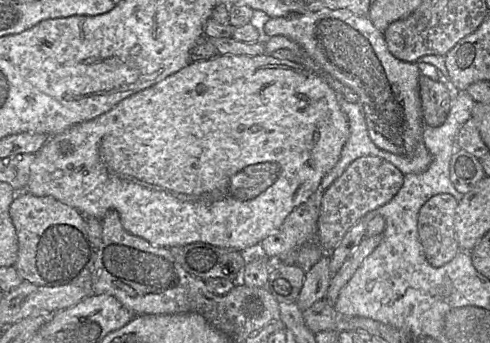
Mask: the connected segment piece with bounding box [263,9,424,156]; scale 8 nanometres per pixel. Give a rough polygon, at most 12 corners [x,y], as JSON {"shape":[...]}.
{"shape":[[367,16],[270,18],[358,95],[369,139],[411,156],[424,123],[417,62]]}

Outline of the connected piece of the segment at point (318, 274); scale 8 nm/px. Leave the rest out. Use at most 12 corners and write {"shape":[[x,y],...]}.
{"shape":[[330,255],[305,272],[296,300],[301,311],[324,299],[331,280]]}

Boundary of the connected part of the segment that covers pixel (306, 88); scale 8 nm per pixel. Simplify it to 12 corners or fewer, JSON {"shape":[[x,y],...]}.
{"shape":[[270,54],[50,136],[25,192],[252,253],[349,136]]}

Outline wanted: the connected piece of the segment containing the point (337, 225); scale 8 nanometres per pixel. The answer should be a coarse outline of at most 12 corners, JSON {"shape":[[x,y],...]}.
{"shape":[[380,157],[351,162],[323,192],[317,242],[329,253],[401,189]]}

